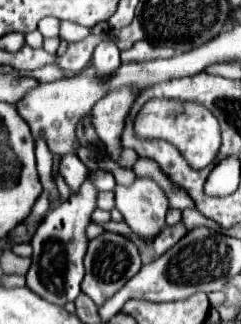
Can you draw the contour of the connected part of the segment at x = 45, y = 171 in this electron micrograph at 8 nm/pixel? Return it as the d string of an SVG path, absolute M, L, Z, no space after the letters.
M34 138L34 144L36 144L36 150L34 150L36 152L36 166L38 166L42 186L44 186L44 190L50 192L50 200L56 200L58 190L56 190L56 184L52 182L52 154L48 150L48 144L42 138Z

